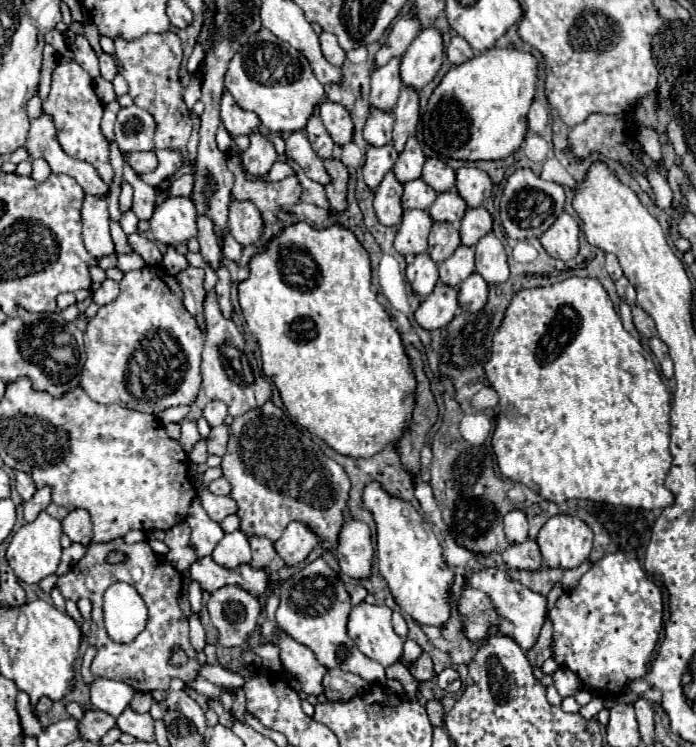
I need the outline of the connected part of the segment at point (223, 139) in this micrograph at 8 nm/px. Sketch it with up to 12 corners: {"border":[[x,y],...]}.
{"border":[[222,123],[216,133],[217,147],[227,153],[233,143]]}

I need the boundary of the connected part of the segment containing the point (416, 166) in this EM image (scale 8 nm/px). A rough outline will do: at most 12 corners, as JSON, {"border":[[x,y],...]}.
{"border":[[410,137],[394,173],[400,183],[422,175],[424,151]]}

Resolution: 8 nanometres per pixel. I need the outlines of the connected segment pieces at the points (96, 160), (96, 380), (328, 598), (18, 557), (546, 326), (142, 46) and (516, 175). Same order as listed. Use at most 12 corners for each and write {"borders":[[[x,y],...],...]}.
{"borders":[[[64,57],[42,103],[62,149],[96,167],[114,169],[100,131],[102,103],[92,77]],[[162,267],[84,329],[80,387],[142,413],[194,403],[204,335]],[[320,557],[280,587],[278,627],[328,669],[384,685],[346,633],[350,595]],[[46,511],[12,537],[6,559],[24,583],[60,565],[62,525]],[[596,279],[518,291],[504,477],[664,509],[670,391]],[[174,33],[116,39],[134,105],[156,149],[186,153],[190,111]],[[516,169],[502,191],[510,239],[536,239],[562,215],[562,185]]]}

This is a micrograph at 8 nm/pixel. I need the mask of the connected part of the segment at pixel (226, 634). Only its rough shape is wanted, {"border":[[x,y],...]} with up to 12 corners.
{"border":[[236,585],[206,607],[222,647],[242,647],[258,629],[260,603]]}

